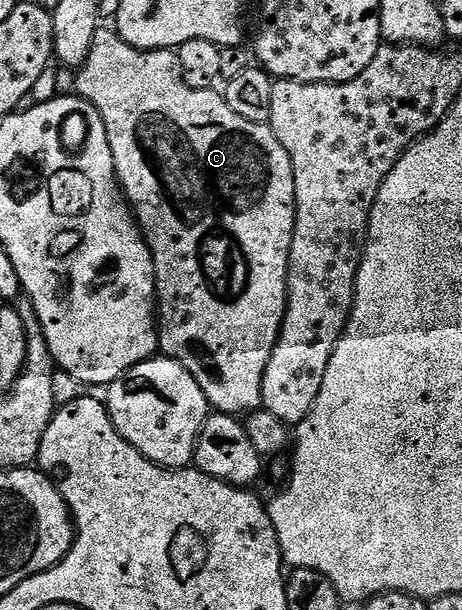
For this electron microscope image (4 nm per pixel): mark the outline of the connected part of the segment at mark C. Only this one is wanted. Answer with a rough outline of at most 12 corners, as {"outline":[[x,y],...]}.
{"outline":[[98,28],[76,96],[148,243],[160,352],[262,408],[295,171],[174,50]]}

